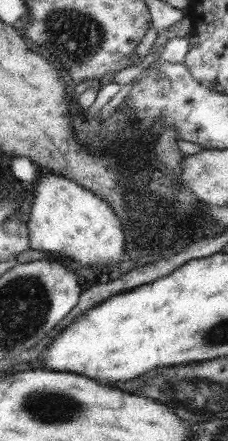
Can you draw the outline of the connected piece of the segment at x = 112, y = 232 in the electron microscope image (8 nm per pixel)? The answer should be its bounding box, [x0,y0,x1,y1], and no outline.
[28,171,125,266]

